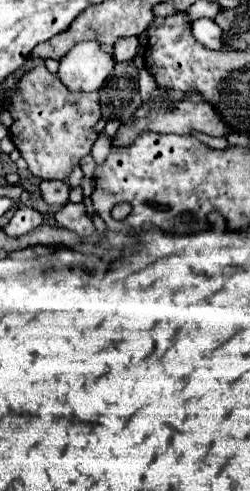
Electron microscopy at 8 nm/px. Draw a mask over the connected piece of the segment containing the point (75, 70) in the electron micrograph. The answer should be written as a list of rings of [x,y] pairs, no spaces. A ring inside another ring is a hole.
[[[79,42],[61,58],[59,78],[75,92],[95,92],[115,68],[113,52],[105,52],[99,42]]]

